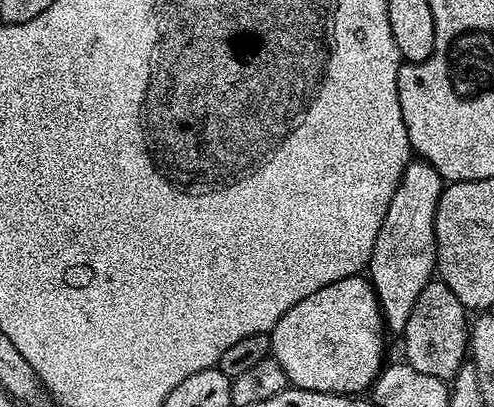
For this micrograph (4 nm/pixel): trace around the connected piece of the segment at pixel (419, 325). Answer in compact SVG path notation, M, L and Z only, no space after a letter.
M432 279L417 295L413 311L409 311L409 323L405 323L401 340L406 364L421 375L433 375L437 379L450 382L459 374L459 369L468 360L467 334L469 332L469 313L463 308L461 299L445 287L445 283Z

